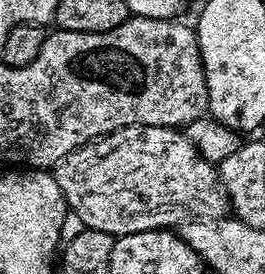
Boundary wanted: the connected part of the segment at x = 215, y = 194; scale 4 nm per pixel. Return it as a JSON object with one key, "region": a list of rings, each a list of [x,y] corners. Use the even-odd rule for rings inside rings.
{"region":[[[141,124],[120,128],[117,132],[112,132],[108,136],[101,136],[100,139],[93,140],[92,143],[84,144],[78,150],[74,150],[65,160],[60,161],[60,163],[56,165],[54,175],[70,211],[74,214],[78,214],[78,217],[82,218],[82,222],[86,228],[102,230],[106,234],[115,237],[125,236],[126,234],[138,234],[146,230],[158,230],[159,228],[168,230],[173,226],[179,226],[183,224],[184,221],[193,218],[197,220],[219,220],[230,208],[228,195],[224,193],[224,188],[220,184],[220,173],[217,165],[210,163],[206,158],[202,158],[202,154],[192,145],[188,135],[178,128],[142,126]]]}

